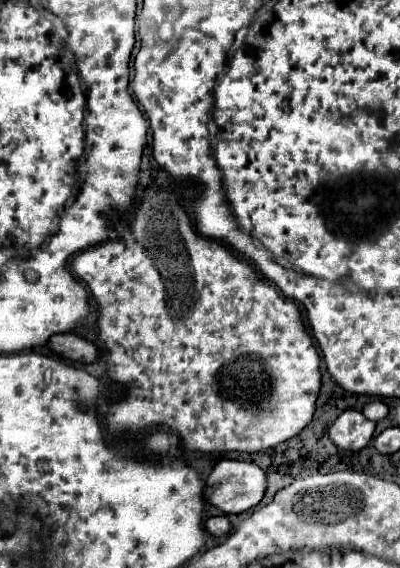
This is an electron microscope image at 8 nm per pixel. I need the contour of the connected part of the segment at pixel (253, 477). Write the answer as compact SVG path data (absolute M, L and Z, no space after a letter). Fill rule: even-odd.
M224 459L206 481L206 499L224 513L244 513L256 507L266 491L266 473L248 461Z

